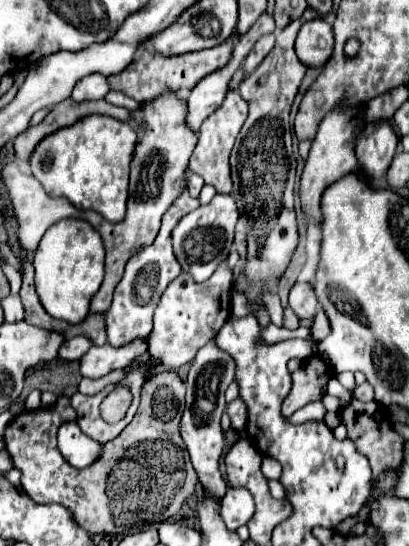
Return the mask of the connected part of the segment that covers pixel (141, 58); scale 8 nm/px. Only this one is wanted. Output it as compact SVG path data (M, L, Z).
M239 32L231 34L231 40L225 40L223 44L215 46L215 48L207 48L201 52L189 52L189 54L181 54L181 56L171 56L165 58L157 52L137 52L135 60L131 62L131 68L125 68L123 72L109 76L109 84L113 90L121 90L127 96L135 98L137 102L151 102L157 96L161 96L167 90L181 90L181 88L193 88L199 80L203 80L207 74L223 68L231 56L233 56L233 48L235 48L235 40L239 38Z

